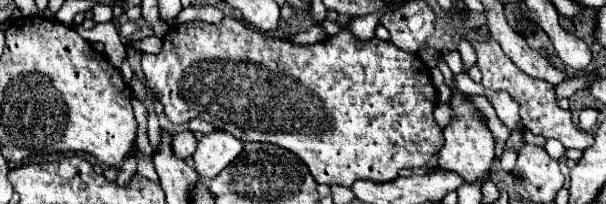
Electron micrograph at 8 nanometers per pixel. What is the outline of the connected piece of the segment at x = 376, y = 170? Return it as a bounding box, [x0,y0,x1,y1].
[141,17,443,187]

